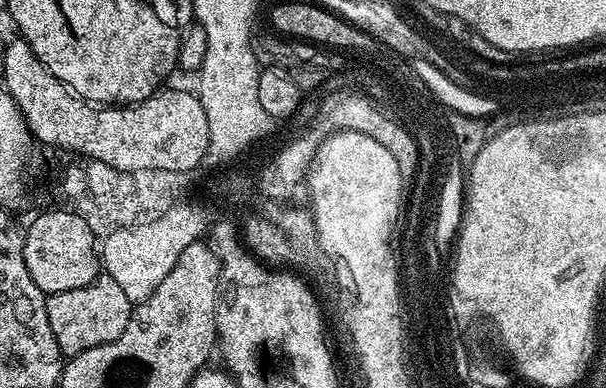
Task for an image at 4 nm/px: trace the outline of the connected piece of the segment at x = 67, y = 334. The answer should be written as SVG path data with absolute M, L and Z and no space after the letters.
M100 274L88 286L80 286L80 290L49 293L46 298L46 309L48 326L52 326L52 334L56 334L56 346L60 346L63 357L69 358L84 350L92 350L92 346L104 346L120 338L120 334L124 334L124 326L128 326L130 321L132 301L128 294L124 294L124 290L120 290L119 284L112 282L110 276Z

